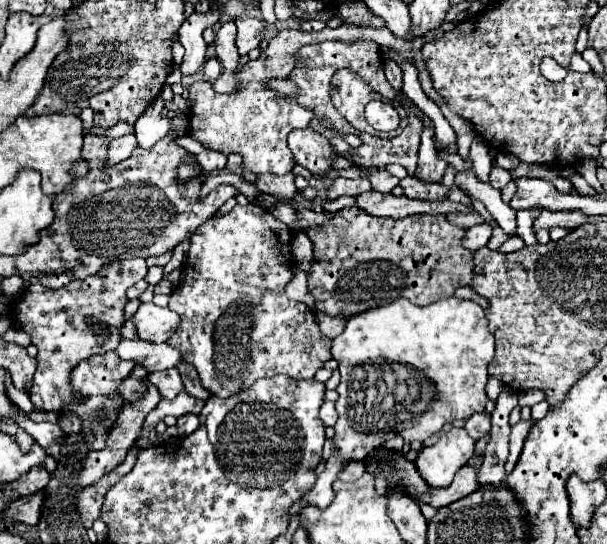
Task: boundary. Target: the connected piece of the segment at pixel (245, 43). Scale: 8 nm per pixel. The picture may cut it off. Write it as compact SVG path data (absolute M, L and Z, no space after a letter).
M240 16L236 18L238 26L238 36L236 36L236 46L240 54L248 54L252 48L258 48L260 40L264 38L264 22L252 16Z

